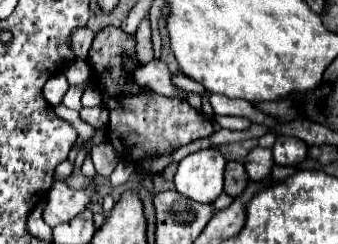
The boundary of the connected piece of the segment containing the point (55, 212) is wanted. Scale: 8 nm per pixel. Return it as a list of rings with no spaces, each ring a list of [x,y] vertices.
[[[56,181],[52,185],[52,191],[48,193],[48,205],[42,215],[46,225],[56,227],[60,223],[68,223],[86,209],[92,195],[94,189],[78,191],[78,189],[70,189],[64,181]]]

